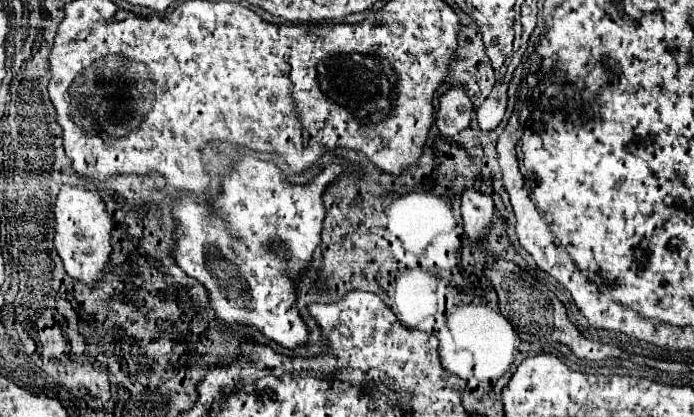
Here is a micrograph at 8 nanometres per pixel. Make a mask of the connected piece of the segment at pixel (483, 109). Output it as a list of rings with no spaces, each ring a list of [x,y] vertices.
[[[483,101],[477,109],[475,109],[475,115],[477,115],[477,121],[479,121],[479,127],[483,129],[483,131],[493,131],[499,123],[501,123],[501,119],[503,119],[503,115],[505,115],[505,107],[507,105],[503,105],[503,101]]]

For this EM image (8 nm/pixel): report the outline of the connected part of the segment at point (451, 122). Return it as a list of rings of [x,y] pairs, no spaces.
[[[457,83],[439,97],[439,109],[437,109],[439,131],[445,137],[453,137],[455,129],[461,131],[461,127],[469,127],[471,111],[473,111],[473,103],[467,97],[465,87]]]

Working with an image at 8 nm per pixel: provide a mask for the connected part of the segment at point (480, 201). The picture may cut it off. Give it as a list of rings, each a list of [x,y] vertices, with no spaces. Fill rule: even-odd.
[[[465,189],[461,195],[461,215],[469,239],[485,239],[489,223],[493,219],[493,199],[477,189]]]

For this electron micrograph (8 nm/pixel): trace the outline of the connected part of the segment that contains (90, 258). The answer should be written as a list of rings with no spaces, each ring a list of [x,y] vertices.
[[[61,185],[53,213],[55,213],[53,245],[59,257],[63,259],[67,273],[73,279],[83,281],[85,285],[93,285],[105,273],[105,267],[111,255],[109,233],[111,233],[113,221],[105,211],[105,201],[101,199],[97,189]]]

